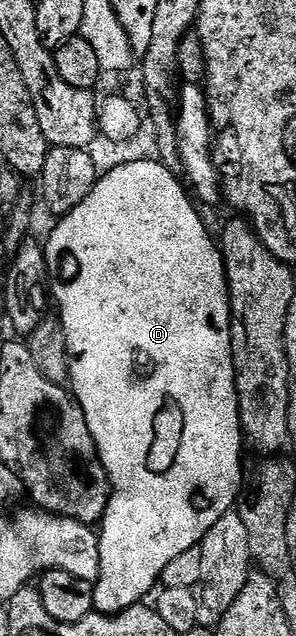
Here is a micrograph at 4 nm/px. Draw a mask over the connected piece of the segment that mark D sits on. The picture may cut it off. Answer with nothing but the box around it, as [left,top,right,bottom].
[44,159,246,614]

